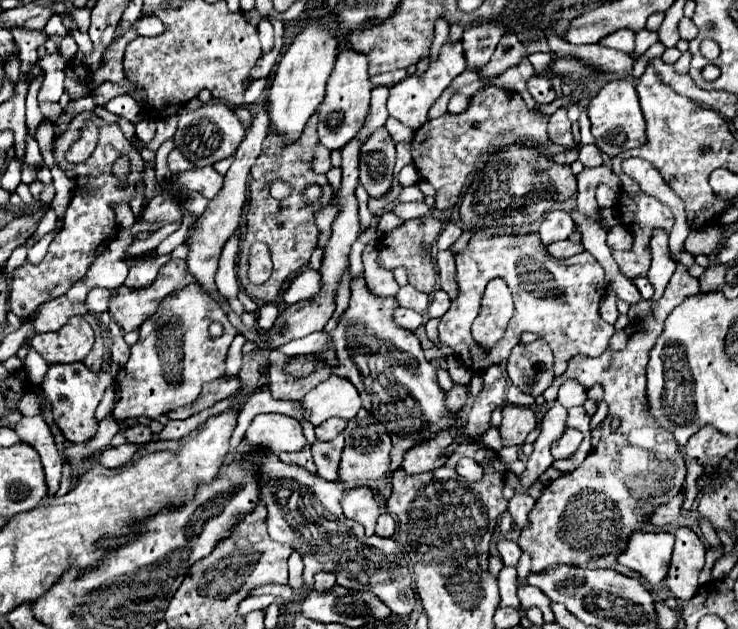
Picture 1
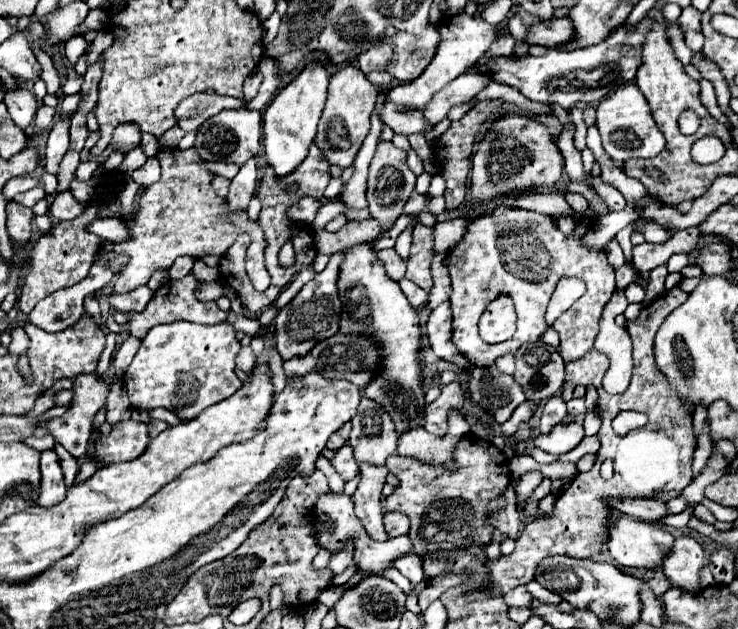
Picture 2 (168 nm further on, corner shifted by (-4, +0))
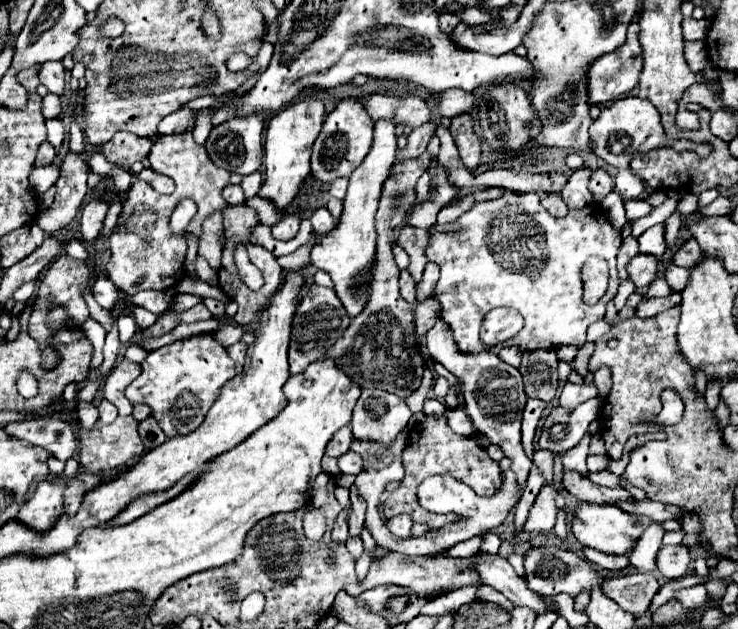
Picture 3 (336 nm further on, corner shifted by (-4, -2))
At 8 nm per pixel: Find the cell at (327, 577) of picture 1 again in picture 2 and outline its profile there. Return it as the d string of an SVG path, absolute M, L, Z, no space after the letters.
M345 546L343 552L335 552L329 560L329 570L333 570L333 576L345 572L347 566L353 564L353 546Z

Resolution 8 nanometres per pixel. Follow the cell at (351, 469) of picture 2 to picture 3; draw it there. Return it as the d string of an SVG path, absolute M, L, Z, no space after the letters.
M349 450L347 454L343 454L339 458L339 470L341 470L341 474L353 474L353 476L357 476L361 472L361 466L363 466L363 458L357 452L353 452L353 450Z

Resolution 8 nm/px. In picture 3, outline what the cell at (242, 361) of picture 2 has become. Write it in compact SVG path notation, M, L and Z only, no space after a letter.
M237 342L237 344L233 344L233 346L227 348L227 352L229 352L229 356L231 356L231 360L233 360L235 364L243 364L243 360L245 360L245 350L247 350L247 344L243 344L243 342Z

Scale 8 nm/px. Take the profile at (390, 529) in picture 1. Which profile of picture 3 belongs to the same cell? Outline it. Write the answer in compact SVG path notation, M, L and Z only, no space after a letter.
M401 514L401 516L397 516L397 518L387 520L387 528L389 528L395 536L399 536L399 538L411 536L411 526L413 526L413 520L411 520L407 514Z

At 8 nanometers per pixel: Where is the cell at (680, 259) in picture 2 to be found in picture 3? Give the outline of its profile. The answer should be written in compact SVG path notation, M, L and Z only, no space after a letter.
M627 200L627 202L625 202L625 210L627 210L627 220L633 222L633 220L649 214L652 206L651 204L647 204L645 200Z

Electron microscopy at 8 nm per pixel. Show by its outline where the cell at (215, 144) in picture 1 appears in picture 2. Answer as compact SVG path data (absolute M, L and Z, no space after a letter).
M223 110L217 116L209 118L197 128L197 140L195 140L195 150L203 160L211 162L235 162L243 164L251 156L259 152L261 146L261 114L255 110Z

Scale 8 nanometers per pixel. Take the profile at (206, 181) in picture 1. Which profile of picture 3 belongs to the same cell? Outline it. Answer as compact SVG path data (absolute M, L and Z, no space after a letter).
M237 184L237 186L227 186L223 190L223 198L227 204L243 204L245 202L245 196L243 196L243 188Z

